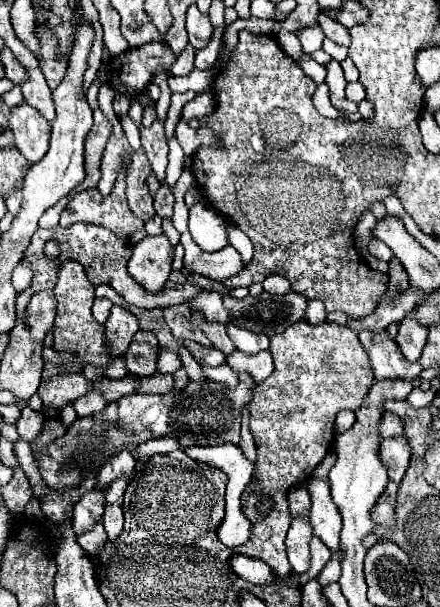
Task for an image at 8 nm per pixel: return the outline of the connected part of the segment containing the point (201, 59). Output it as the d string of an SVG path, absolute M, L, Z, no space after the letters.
M212 39L208 47L204 47L196 53L196 67L198 69L212 69L216 65L218 51L220 51L220 39Z

